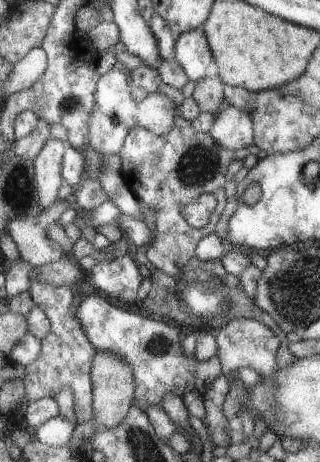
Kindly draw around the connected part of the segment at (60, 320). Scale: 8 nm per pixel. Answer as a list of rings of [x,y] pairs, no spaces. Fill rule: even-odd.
[[[33,280],[28,286],[28,293],[35,307],[47,317],[49,332],[40,340],[37,358],[25,367],[25,374],[20,378],[25,394],[25,403],[54,397],[59,390],[67,388],[73,394],[73,410],[75,422],[85,422],[91,418],[92,388],[90,381],[90,366],[96,350],[89,344],[79,322],[71,316],[71,288],[65,284],[53,285]]]

